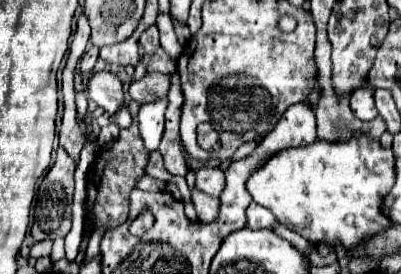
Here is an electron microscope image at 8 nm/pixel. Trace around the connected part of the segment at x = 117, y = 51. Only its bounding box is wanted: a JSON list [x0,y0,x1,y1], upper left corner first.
[100,29,142,65]

